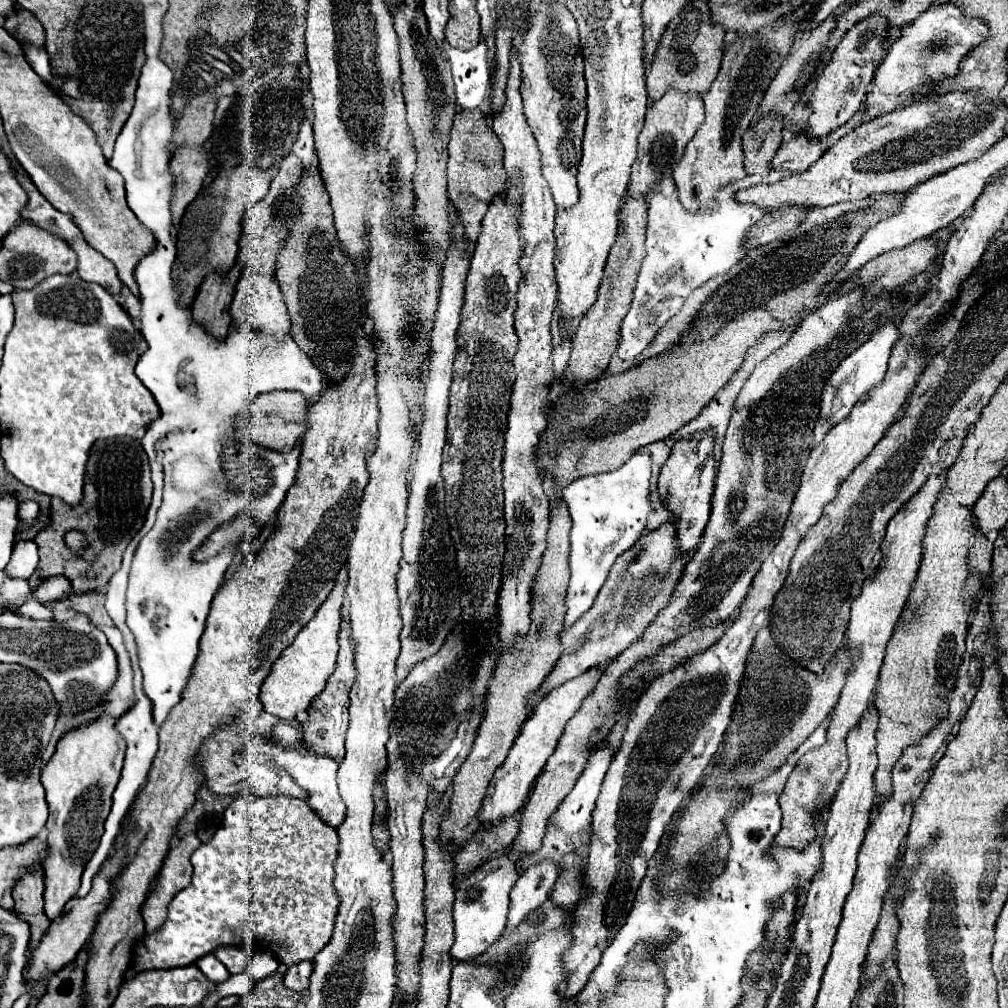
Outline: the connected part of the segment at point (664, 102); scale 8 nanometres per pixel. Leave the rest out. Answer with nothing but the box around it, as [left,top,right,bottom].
[628,90,704,198]

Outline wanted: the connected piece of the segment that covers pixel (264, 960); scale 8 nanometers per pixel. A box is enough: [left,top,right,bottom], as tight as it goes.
[248,950,280,982]

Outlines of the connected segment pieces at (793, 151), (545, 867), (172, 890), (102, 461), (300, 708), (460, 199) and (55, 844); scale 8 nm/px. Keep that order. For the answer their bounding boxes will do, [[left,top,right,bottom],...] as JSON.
[[772,132,822,172],[502,860,560,936],[142,832,202,932],[28,438,152,594],[260,584,344,722],[448,108,506,242],[40,716,126,920]]

